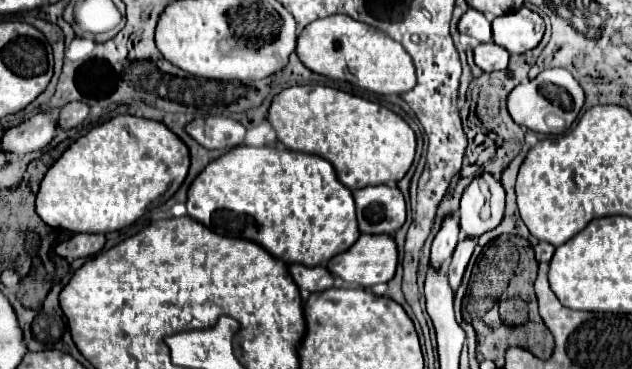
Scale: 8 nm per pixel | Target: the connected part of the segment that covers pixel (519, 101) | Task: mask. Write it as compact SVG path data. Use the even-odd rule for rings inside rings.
M552 67L552 69L544 69L542 73L538 73L538 77L514 87L508 95L506 105L508 105L508 113L514 123L518 123L530 131L536 131L536 133L548 133L548 127L544 125L544 117L548 113L554 113L554 115L562 117L566 121L566 125L570 127L584 105L584 91L578 85L578 81L572 77L570 71L566 71L562 67L556 67L556 69Z

